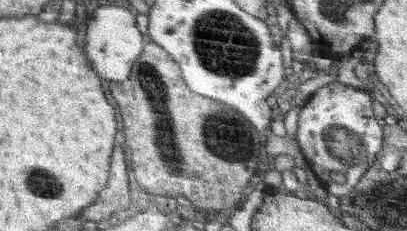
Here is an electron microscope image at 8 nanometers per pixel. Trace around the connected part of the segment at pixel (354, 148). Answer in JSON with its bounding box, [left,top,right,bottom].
[296,82,382,196]

